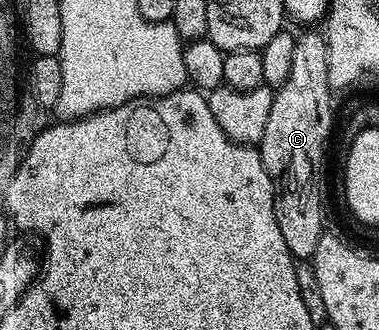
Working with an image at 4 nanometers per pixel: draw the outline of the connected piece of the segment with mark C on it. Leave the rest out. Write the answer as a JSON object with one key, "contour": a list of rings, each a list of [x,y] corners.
{"contour":[[[304,29],[296,35],[294,61],[290,65],[290,77],[279,84],[274,94],[274,105],[270,105],[270,121],[266,121],[266,133],[258,145],[260,160],[276,190],[274,213],[278,217],[278,229],[286,240],[293,260],[311,260],[318,241],[326,234],[324,227],[324,146],[332,131],[332,98],[334,92],[328,85],[328,43],[316,29]]]}

